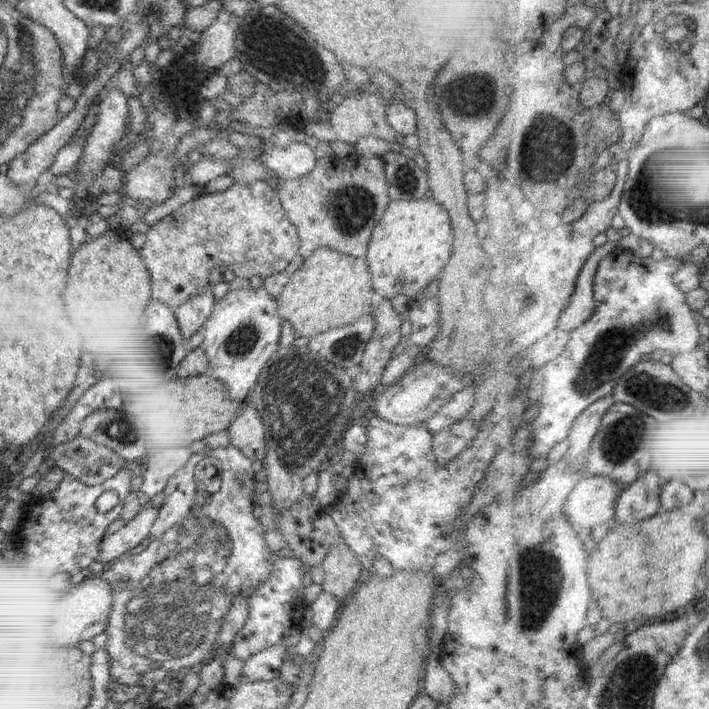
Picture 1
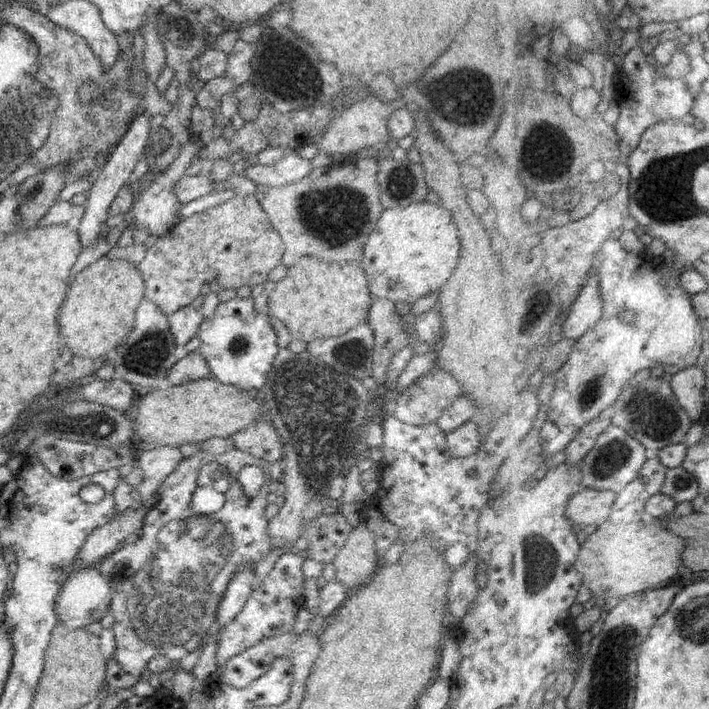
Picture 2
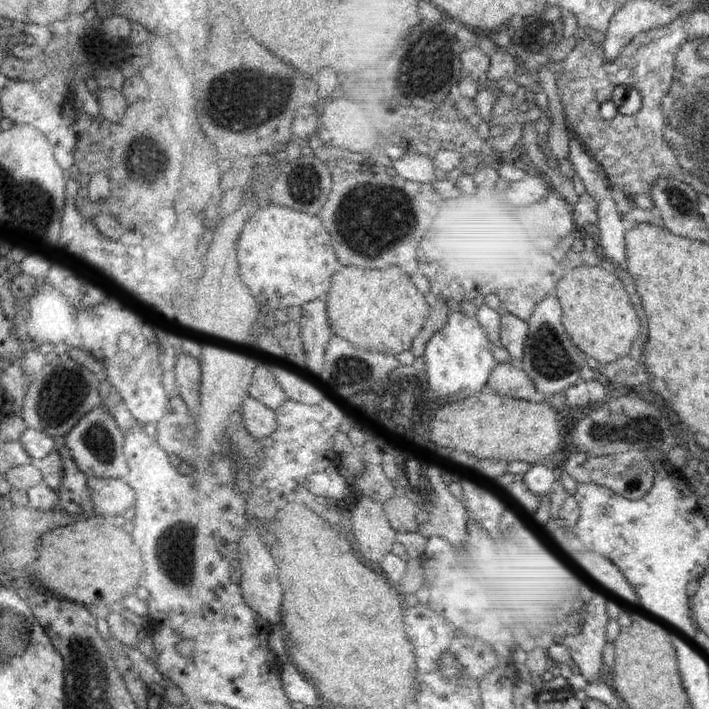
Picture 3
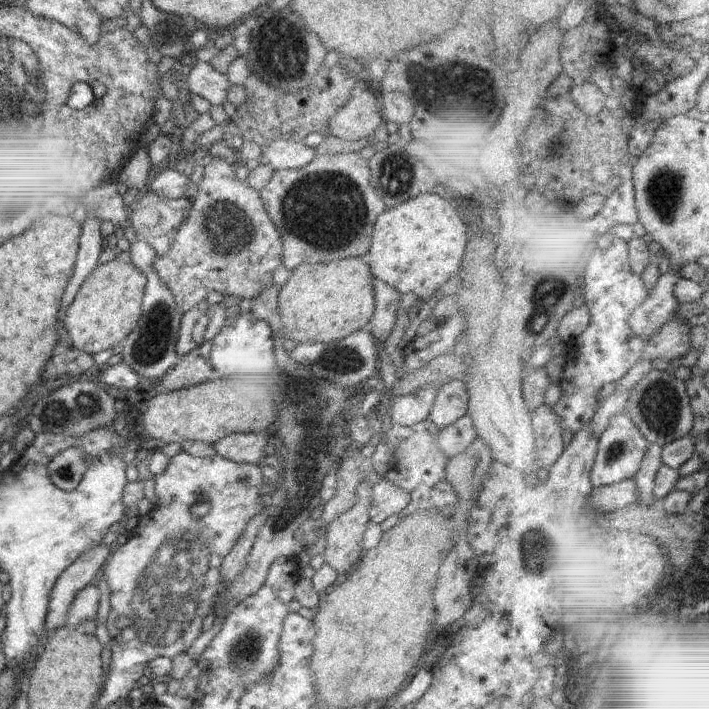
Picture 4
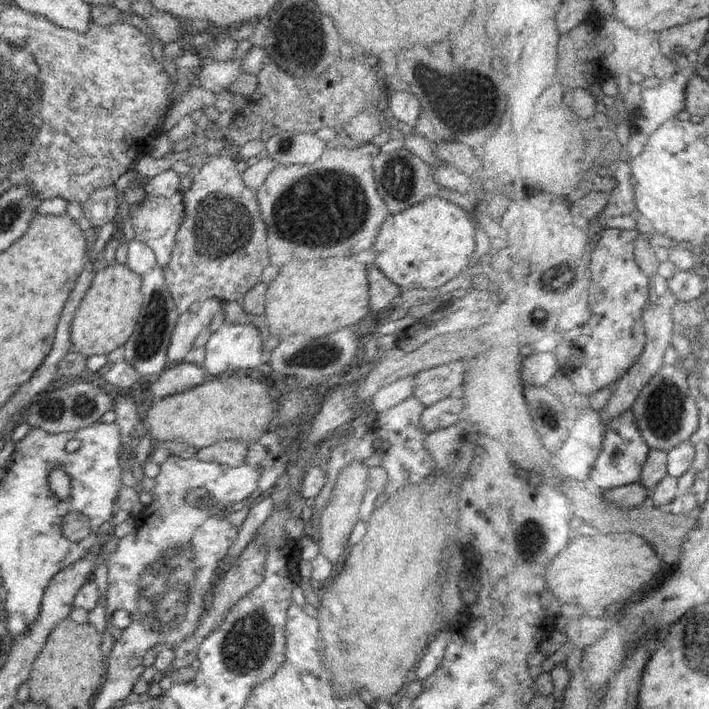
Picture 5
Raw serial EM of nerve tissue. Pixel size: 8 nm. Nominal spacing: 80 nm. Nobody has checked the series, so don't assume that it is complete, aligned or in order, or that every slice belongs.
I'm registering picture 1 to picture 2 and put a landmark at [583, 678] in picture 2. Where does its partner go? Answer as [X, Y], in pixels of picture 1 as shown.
[590, 708]

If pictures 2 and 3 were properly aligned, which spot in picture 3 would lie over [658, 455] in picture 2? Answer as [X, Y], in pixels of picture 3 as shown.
[52, 442]

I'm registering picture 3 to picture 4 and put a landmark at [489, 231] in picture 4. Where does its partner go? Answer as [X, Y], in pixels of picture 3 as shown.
[210, 246]

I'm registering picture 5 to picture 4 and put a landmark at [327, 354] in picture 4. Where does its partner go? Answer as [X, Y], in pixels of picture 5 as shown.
[314, 348]

